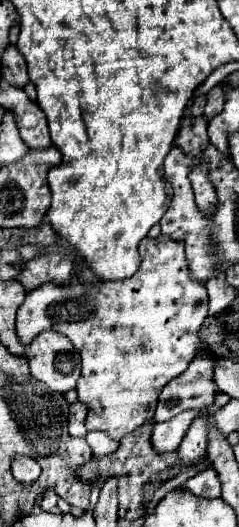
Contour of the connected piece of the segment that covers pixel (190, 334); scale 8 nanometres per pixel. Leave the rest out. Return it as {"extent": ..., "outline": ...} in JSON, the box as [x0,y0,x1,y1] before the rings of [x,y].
{"extent":[18,235,208,441],"outline":[[[160,235],[160,237],[156,237],[156,239],[146,237],[146,239],[140,243],[138,251],[140,251],[140,269],[138,269],[132,277],[128,277],[128,279],[124,279],[124,281],[108,281],[108,283],[104,281],[104,285],[98,287],[98,289],[84,289],[82,285],[76,285],[76,283],[78,283],[76,279],[72,279],[72,285],[70,285],[68,289],[58,287],[58,285],[52,285],[52,283],[44,283],[44,285],[40,285],[38,289],[34,289],[34,291],[30,291],[30,293],[26,295],[24,303],[22,303],[20,309],[18,309],[18,337],[20,337],[20,341],[22,341],[24,347],[28,347],[28,345],[32,343],[32,339],[38,337],[42,331],[52,329],[52,331],[64,333],[64,335],[72,341],[72,345],[82,353],[82,375],[80,375],[80,379],[78,379],[76,391],[78,391],[78,401],[82,401],[82,403],[88,407],[86,429],[88,429],[88,431],[104,431],[104,433],[108,433],[114,441],[120,441],[124,435],[132,433],[132,431],[134,431],[138,425],[142,425],[146,419],[152,419],[152,417],[154,417],[156,401],[158,401],[158,395],[160,395],[162,387],[164,387],[168,381],[172,381],[174,377],[178,377],[182,371],[186,371],[186,367],[188,367],[190,361],[194,359],[194,355],[196,355],[196,345],[198,345],[198,331],[200,331],[200,327],[202,327],[202,323],[204,323],[204,319],[206,319],[206,315],[208,315],[208,295],[206,295],[206,289],[204,289],[204,285],[192,281],[192,277],[188,275],[184,245],[182,245],[180,241],[172,241],[172,239],[166,237],[166,235]]]}

